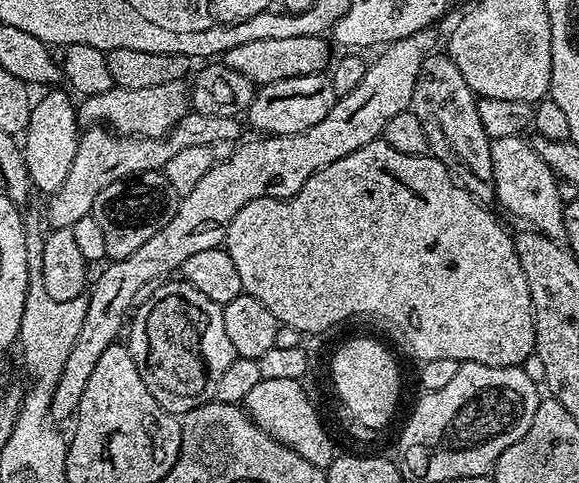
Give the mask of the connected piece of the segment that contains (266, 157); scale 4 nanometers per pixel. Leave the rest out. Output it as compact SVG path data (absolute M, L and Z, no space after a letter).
M435 28L422 30L384 45L378 51L379 59L372 61L365 76L361 76L361 84L357 84L349 96L336 98L329 116L325 116L321 124L296 134L255 136L252 142L244 141L236 145L232 149L236 150L224 162L223 159L216 161L209 172L197 180L193 192L180 197L173 220L169 220L169 224L165 224L157 236L145 240L145 244L141 244L133 256L116 258L102 267L104 270L100 272L95 287L93 282L91 292L89 290L88 315L52 396L52 419L70 419L78 411L81 396L85 396L85 384L89 384L89 376L93 376L97 360L101 360L105 348L120 341L125 330L123 313L132 309L142 286L150 282L158 283L167 276L162 274L170 270L178 271L185 260L189 260L189 256L196 252L205 252L205 248L214 246L222 247L227 236L227 225L233 216L237 216L237 212L241 212L241 208L245 208L245 204L258 198L292 198L301 192L305 180L309 180L309 176L321 168L349 156L349 152L357 152L357 148L365 148L365 144L382 139L385 124L389 124L397 112L410 107L413 84L417 84L417 72L421 72L421 64L436 49L435 41L439 38L437 31Z

